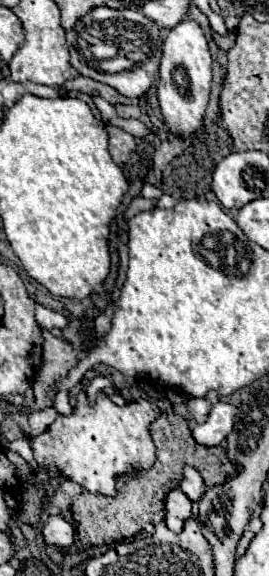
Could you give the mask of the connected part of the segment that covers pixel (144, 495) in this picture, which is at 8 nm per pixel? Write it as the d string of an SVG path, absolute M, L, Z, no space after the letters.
M166 412L160 414L158 420L150 426L150 434L152 434L152 440L156 444L156 454L158 454L158 458L150 470L130 472L130 474L120 476L120 480L116 482L116 490L118 490L116 496L82 492L72 498L72 518L76 524L76 534L82 544L94 544L94 546L112 544L112 542L120 542L120 540L140 534L146 524L152 524L152 526L162 524L164 514L166 514L164 498L170 490L180 488L180 480L182 480L186 464L194 466L202 474L206 486L224 484L228 478L238 476L238 472L242 470L240 464L236 464L228 458L226 448L200 446L192 438L186 418L182 418L178 414L166 414Z

